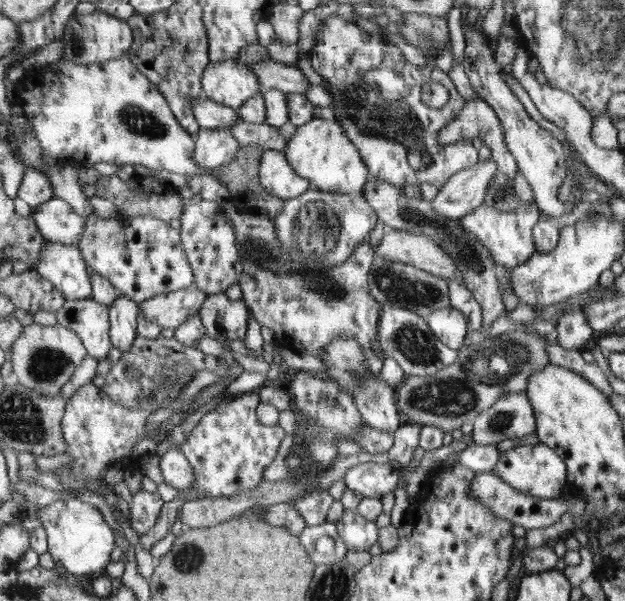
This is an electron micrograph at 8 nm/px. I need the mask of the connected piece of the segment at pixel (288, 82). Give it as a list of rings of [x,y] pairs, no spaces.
[[[269,59],[265,62],[251,64],[262,83],[263,93],[272,89],[280,89],[286,94],[307,93],[311,89],[309,79],[296,66]]]

